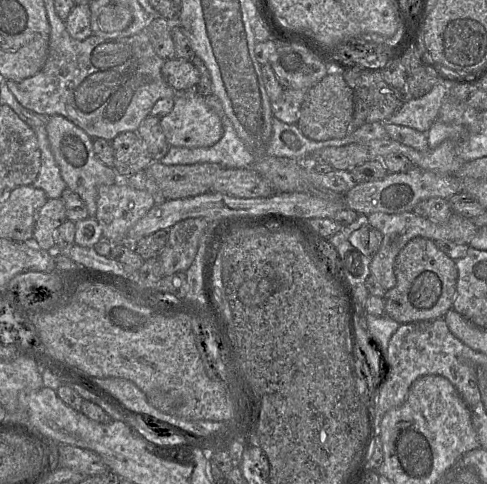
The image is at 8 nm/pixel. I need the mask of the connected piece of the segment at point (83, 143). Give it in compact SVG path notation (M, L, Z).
M61 115L48 117L46 131L50 149L67 188L83 200L87 208L88 216L95 217L99 187L115 184L121 178L114 168L106 166L97 158L94 153L92 138L65 117Z

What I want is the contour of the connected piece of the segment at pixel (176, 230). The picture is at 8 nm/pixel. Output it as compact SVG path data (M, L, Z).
M188 218L169 229L166 245L158 255L162 277L186 272L195 259L207 226L204 218Z

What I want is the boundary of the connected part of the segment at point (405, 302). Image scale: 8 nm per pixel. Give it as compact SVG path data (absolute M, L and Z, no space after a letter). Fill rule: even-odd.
M411 239L394 260L396 285L383 296L385 315L399 324L443 318L452 308L456 295L458 271L455 261L432 240Z

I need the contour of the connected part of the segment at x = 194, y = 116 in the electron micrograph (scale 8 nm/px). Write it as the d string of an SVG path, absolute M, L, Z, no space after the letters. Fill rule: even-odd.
M194 90L177 92L172 110L160 119L169 146L203 148L216 144L223 135L220 117Z

